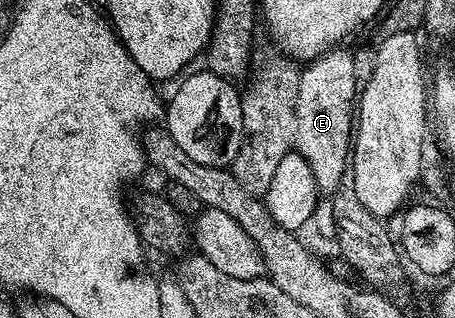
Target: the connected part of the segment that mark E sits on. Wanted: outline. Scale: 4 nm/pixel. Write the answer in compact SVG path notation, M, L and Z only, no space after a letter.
M343 46L332 48L320 58L311 60L300 73L294 149L306 157L306 165L310 165L310 173L314 173L320 193L339 192L350 171L354 116L358 111L358 80L352 51L344 50Z

